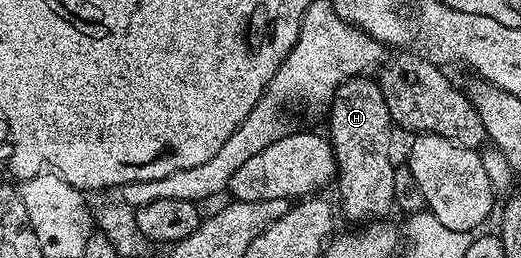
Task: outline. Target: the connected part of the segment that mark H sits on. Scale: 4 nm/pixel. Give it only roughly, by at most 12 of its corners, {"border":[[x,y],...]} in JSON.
{"border":[[370,76],[329,103],[336,187],[350,222],[396,200],[392,123]]}

